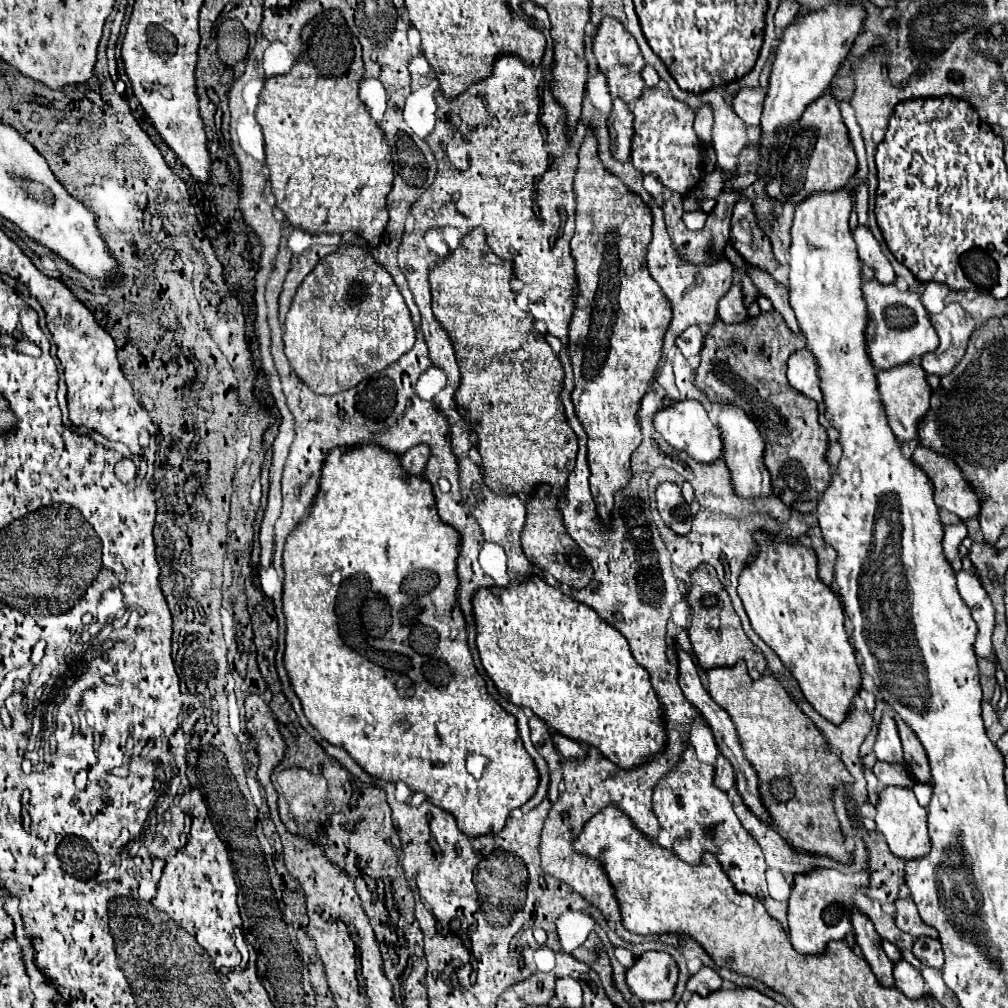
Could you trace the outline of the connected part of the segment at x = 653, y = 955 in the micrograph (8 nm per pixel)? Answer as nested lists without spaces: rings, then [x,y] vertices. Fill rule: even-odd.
[[[644,952],[626,972],[628,988],[642,1002],[664,1002],[674,996],[678,964],[668,952]]]

